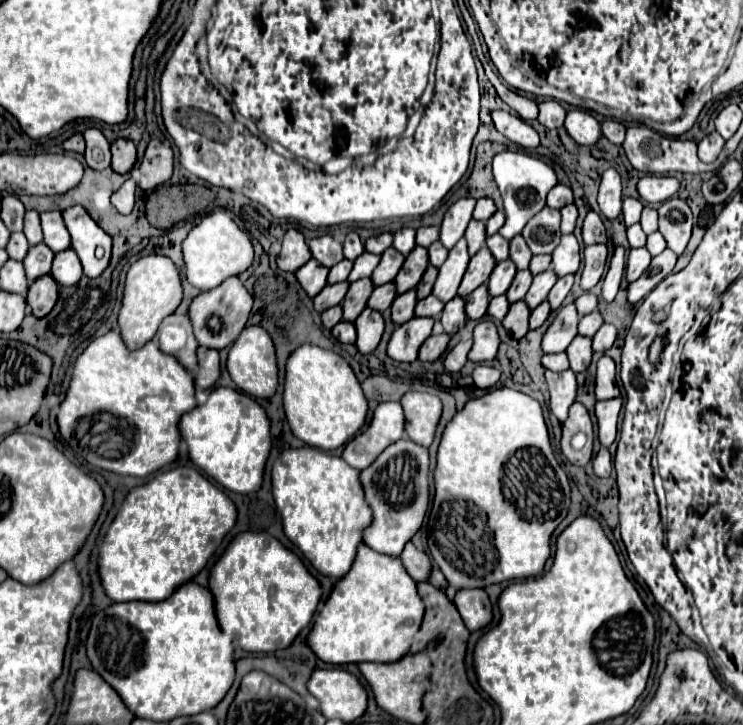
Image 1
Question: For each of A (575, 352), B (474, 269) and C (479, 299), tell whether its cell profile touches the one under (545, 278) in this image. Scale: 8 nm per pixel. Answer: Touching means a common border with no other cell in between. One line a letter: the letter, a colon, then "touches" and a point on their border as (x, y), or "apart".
A: apart
B: apart
C: apart

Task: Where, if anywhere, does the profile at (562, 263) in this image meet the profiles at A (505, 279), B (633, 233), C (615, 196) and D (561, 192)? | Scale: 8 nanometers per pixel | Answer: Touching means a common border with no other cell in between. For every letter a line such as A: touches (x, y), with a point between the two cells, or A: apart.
A: apart
B: apart
C: apart
D: apart

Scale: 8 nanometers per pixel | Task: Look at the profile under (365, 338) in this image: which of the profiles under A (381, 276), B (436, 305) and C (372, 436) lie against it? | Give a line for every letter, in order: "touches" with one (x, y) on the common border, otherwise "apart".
A: apart
B: apart
C: apart

